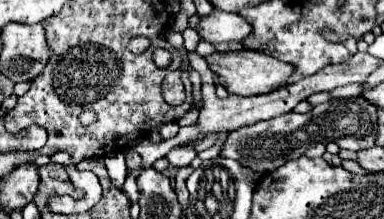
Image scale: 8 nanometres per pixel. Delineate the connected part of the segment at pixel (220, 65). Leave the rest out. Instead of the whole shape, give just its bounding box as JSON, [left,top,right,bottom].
[206,50,292,96]

